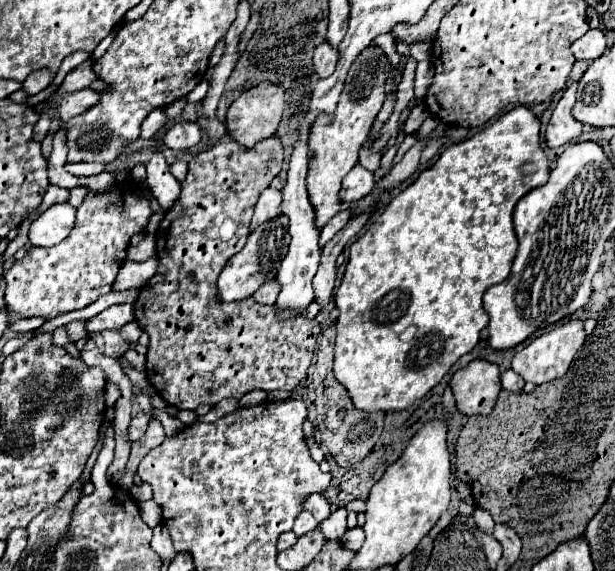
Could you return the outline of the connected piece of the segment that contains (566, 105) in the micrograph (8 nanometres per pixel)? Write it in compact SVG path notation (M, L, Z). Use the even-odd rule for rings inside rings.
M571 83L565 89L563 97L559 99L559 103L551 115L551 121L545 131L547 147L565 145L571 139L575 139L577 135L581 135L581 123L577 119L573 119L573 115L571 115L571 109L575 105L575 89L577 89L577 83Z

